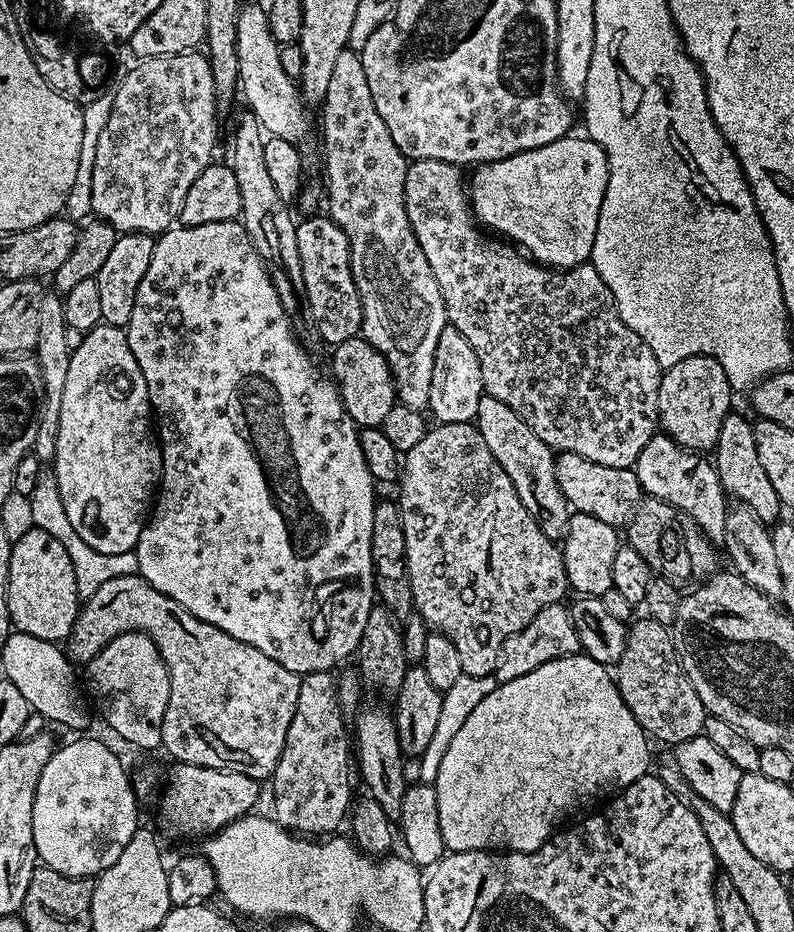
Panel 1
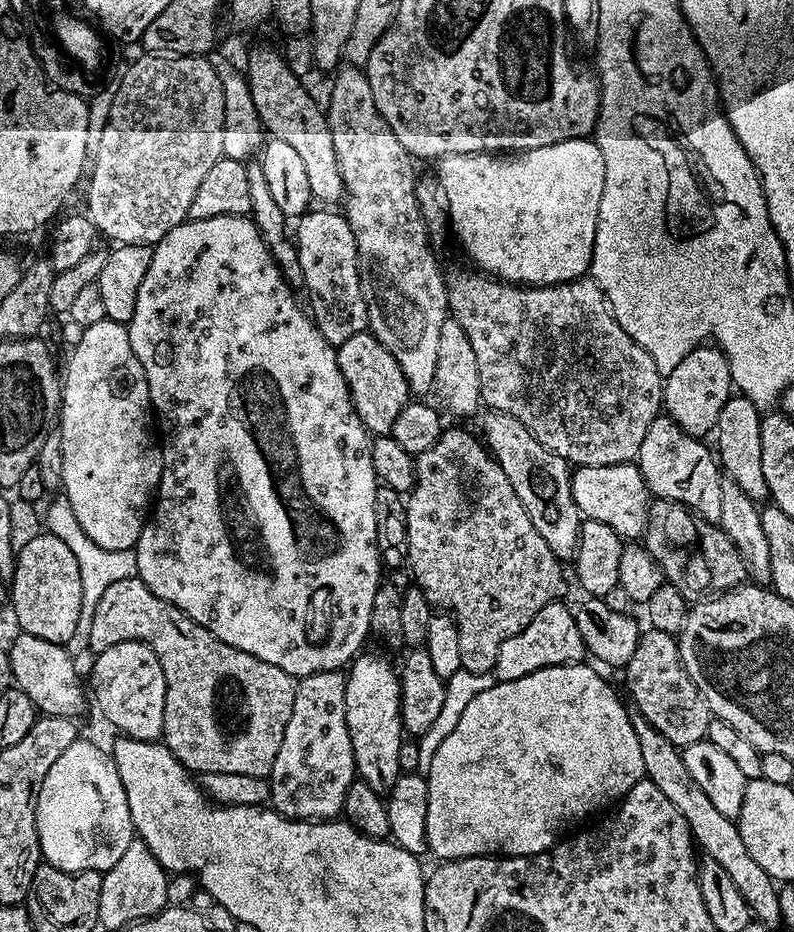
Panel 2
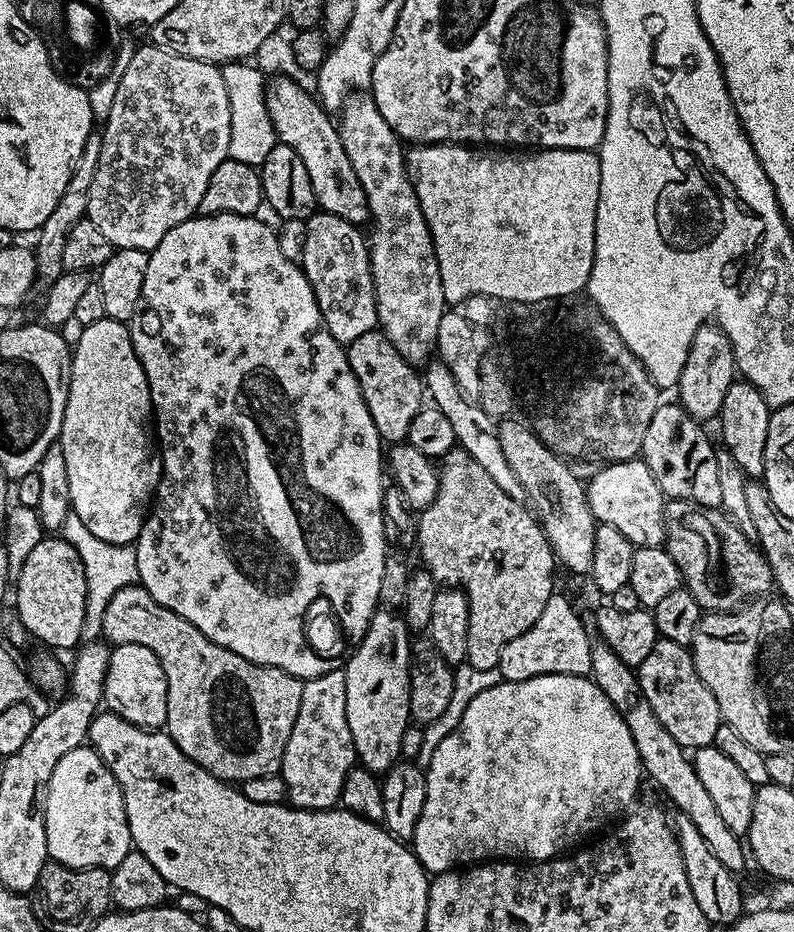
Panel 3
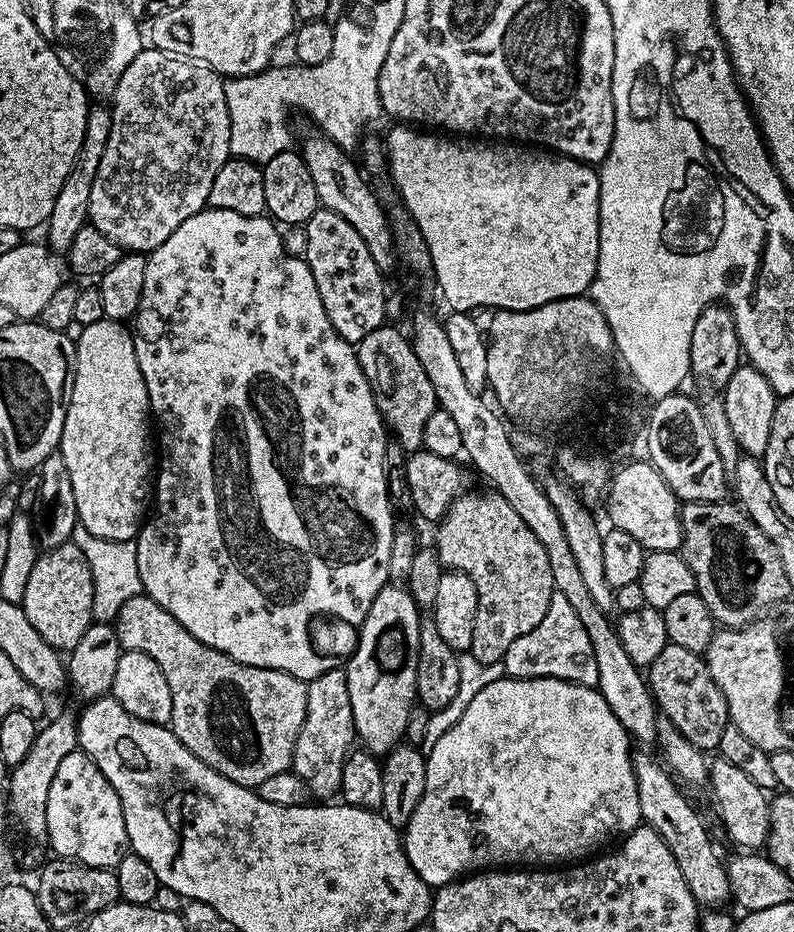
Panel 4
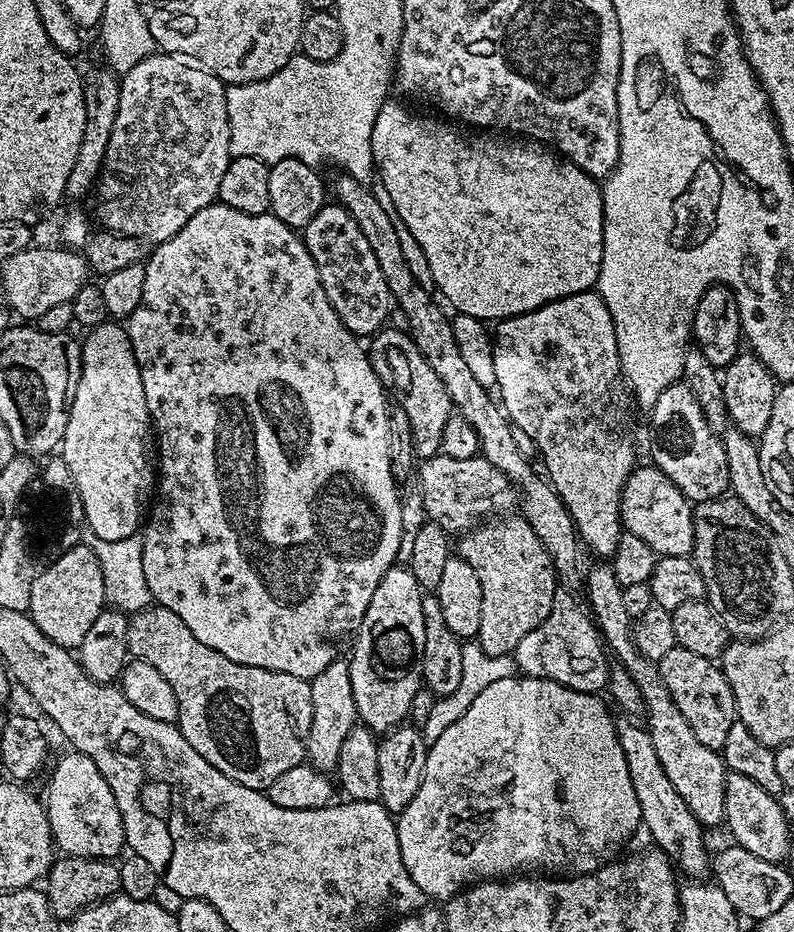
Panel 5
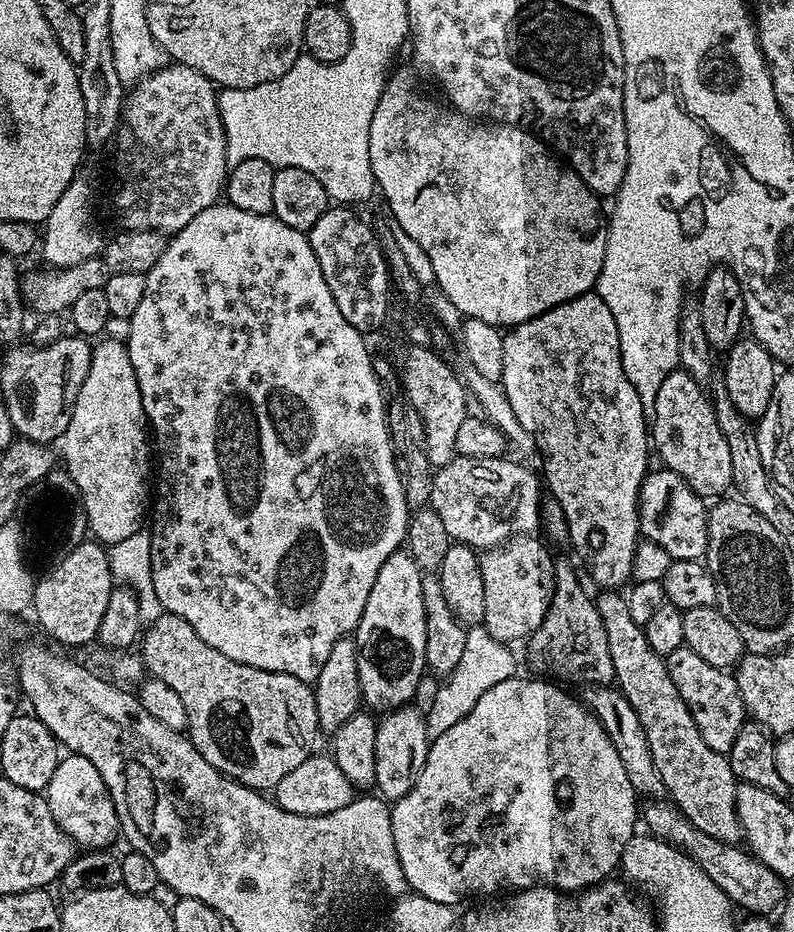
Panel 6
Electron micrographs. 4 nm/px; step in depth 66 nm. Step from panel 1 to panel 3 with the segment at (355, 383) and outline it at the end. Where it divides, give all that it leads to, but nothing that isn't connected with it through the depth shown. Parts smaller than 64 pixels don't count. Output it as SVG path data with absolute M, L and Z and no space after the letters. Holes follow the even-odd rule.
M379 330L362 334L362 338L354 338L346 351L350 370L354 370L354 378L358 378L366 410L370 410L370 418L374 418L381 441L388 446L405 443L410 422L414 422L426 404L426 389L421 373L398 352L394 342L390 342L390 338L386 338Z

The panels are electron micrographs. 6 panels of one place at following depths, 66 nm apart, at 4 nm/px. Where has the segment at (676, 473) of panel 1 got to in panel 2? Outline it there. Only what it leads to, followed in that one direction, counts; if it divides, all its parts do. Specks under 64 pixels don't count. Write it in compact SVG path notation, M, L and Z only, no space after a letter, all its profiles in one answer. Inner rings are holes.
M667 414L657 416L642 438L638 467L649 493L661 500L685 504L704 522L719 521L722 514L722 469L714 455L697 437L684 432Z

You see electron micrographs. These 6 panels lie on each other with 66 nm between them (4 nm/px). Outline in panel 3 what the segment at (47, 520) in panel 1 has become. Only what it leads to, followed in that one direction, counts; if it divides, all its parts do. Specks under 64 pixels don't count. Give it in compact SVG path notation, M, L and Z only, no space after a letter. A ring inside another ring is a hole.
M74 511L69 512L62 529L62 538L78 550L78 558L82 558L82 566L86 570L86 618L82 622L85 641L101 639L100 623L102 614L106 614L106 606L118 590L126 586L137 583L140 575L138 574L138 558L136 549L130 544L111 544L102 542L102 538L94 538L86 526L82 526L82 518Z

